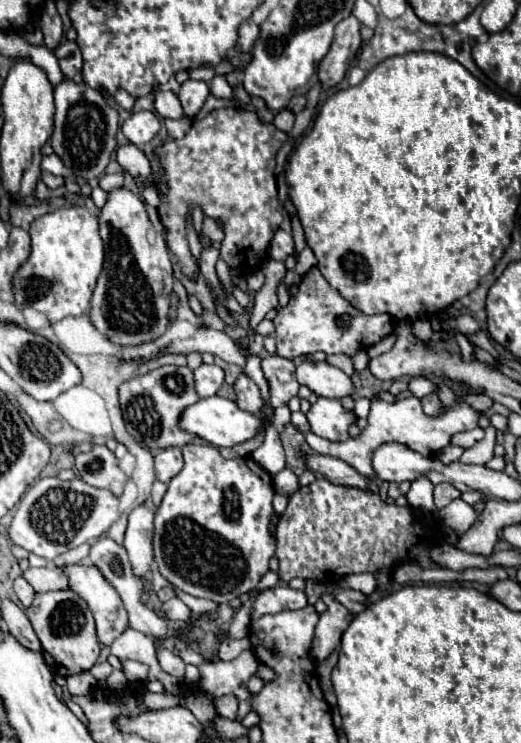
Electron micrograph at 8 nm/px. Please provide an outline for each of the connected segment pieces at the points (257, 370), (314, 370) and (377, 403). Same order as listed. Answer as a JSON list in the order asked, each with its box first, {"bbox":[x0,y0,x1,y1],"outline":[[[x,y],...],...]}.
[{"bbox":[245,356,269,400],"outline":[[[249,356],[249,358],[247,358],[245,374],[255,380],[255,384],[257,384],[259,390],[261,390],[261,396],[263,396],[265,400],[269,400],[269,386],[267,386],[267,380],[265,380],[263,372],[261,372],[261,360],[259,360],[257,356]]]},{"bbox":[297,362,355,400],"outline":[[[303,362],[297,368],[297,380],[323,398],[341,400],[355,390],[351,378],[327,362]]]},{"bbox":[301,384,479,478],"outline":[[[438,384],[437,395],[441,400],[441,414],[437,416],[427,416],[423,412],[421,400],[411,396],[405,400],[397,400],[393,404],[383,402],[383,400],[371,400],[371,410],[367,416],[367,426],[361,430],[361,434],[357,438],[347,438],[345,442],[331,442],[325,438],[315,436],[311,430],[309,432],[301,432],[307,440],[307,444],[319,452],[319,454],[329,454],[335,458],[343,458],[347,464],[355,466],[355,470],[359,470],[359,474],[367,474],[369,478],[375,478],[375,474],[371,474],[371,462],[367,462],[367,454],[371,454],[371,450],[375,450],[375,446],[379,446],[379,442],[407,442],[407,446],[411,446],[411,450],[419,450],[421,454],[437,454],[441,448],[445,448],[451,440],[451,434],[455,432],[465,432],[477,426],[479,414],[465,404],[457,394],[445,386]]]}]

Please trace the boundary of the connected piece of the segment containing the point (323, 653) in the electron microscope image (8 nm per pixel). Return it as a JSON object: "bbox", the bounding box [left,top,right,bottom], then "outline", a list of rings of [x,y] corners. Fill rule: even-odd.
{"bbox":[313,596,353,662],"outline":[[[323,596],[327,610],[321,614],[317,628],[315,628],[315,640],[313,640],[313,658],[317,662],[323,662],[337,646],[343,630],[351,624],[353,614],[343,608],[343,604],[335,602],[331,596]]]}

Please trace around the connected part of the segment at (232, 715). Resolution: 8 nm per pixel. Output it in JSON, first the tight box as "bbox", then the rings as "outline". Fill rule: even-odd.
{"bbox":[215,694,239,720],"outline":[[[227,694],[227,696],[221,696],[221,698],[217,698],[217,700],[215,700],[215,708],[217,708],[219,716],[229,718],[229,720],[235,720],[235,718],[237,718],[239,700],[237,700],[237,696]]]}

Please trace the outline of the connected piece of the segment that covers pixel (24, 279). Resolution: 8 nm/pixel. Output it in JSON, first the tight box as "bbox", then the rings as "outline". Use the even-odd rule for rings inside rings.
{"bbox":[13,206,103,324],"outline":[[[81,206],[57,208],[31,222],[31,254],[13,274],[13,302],[17,308],[31,306],[47,314],[55,324],[67,316],[81,316],[89,310],[97,276],[103,268],[103,240],[99,238],[97,218]]]}

